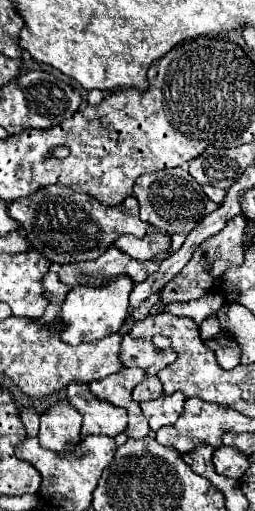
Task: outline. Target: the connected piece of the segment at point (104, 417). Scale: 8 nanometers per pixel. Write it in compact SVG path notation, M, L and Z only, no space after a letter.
M71 382L67 386L67 400L83 416L81 438L87 434L103 434L113 438L127 428L127 412L117 410L109 402L99 402L93 396L87 398L85 382Z

